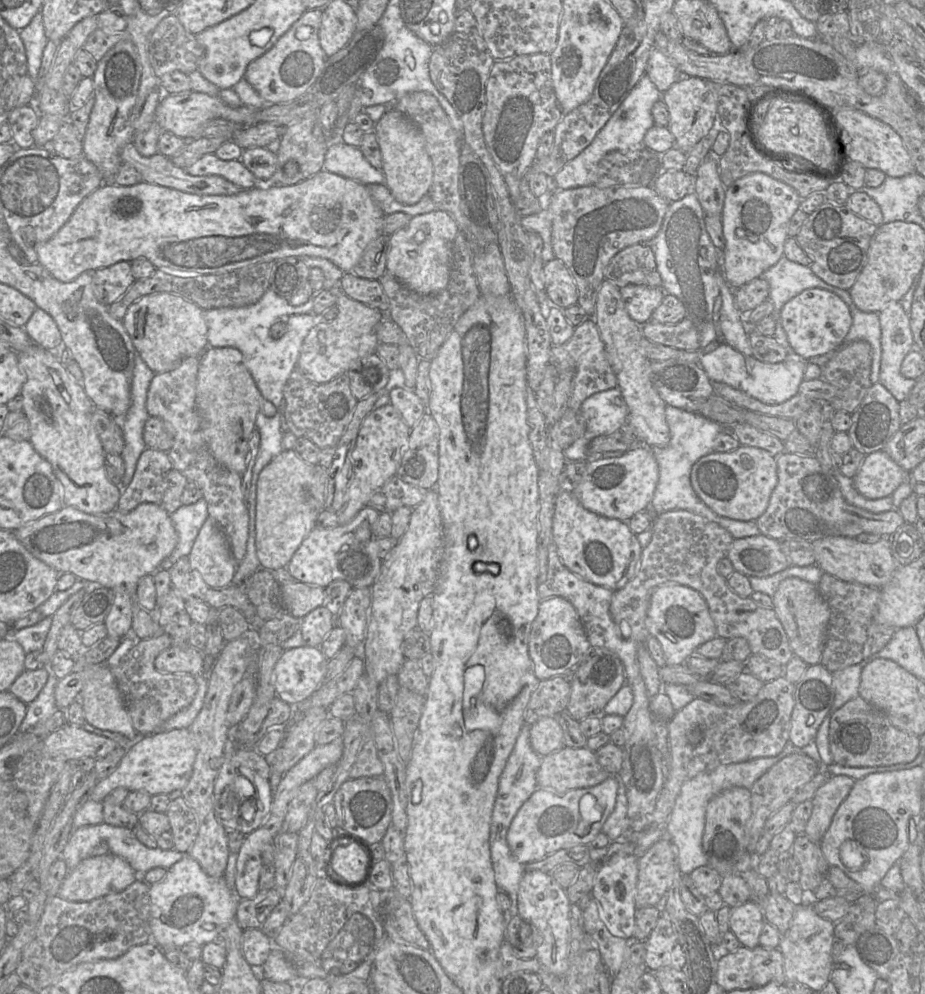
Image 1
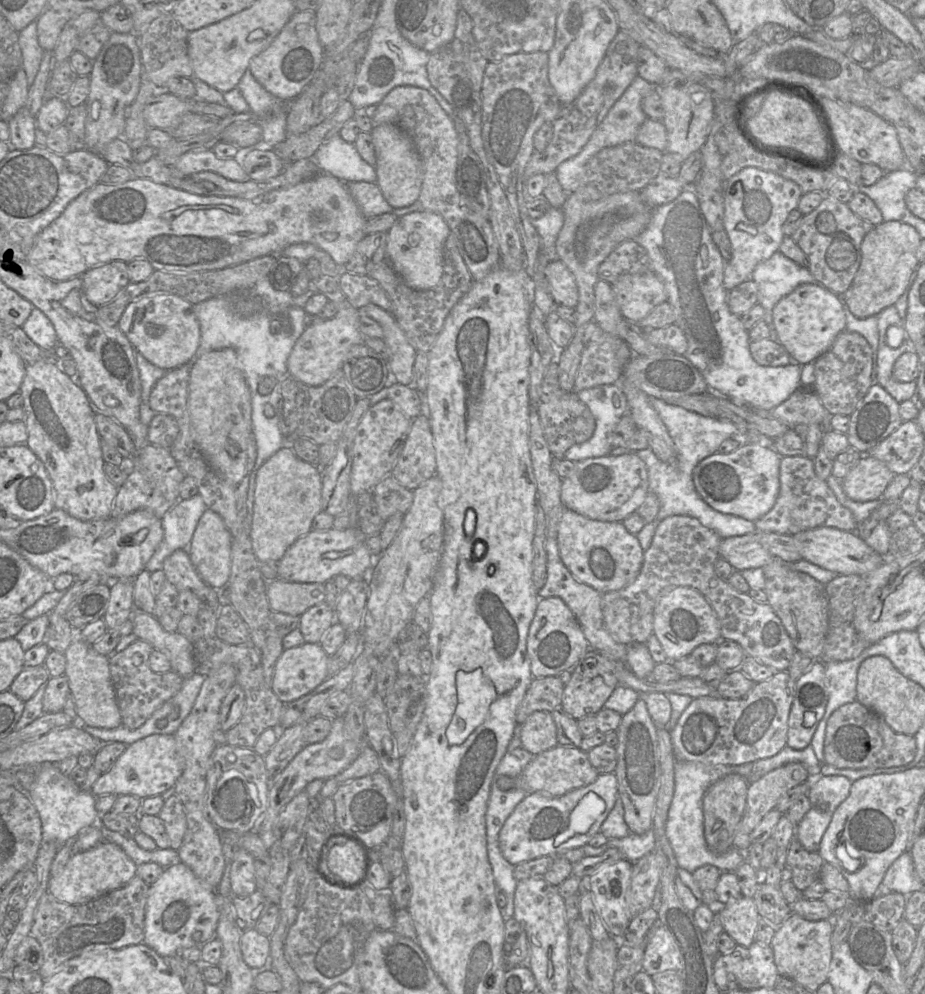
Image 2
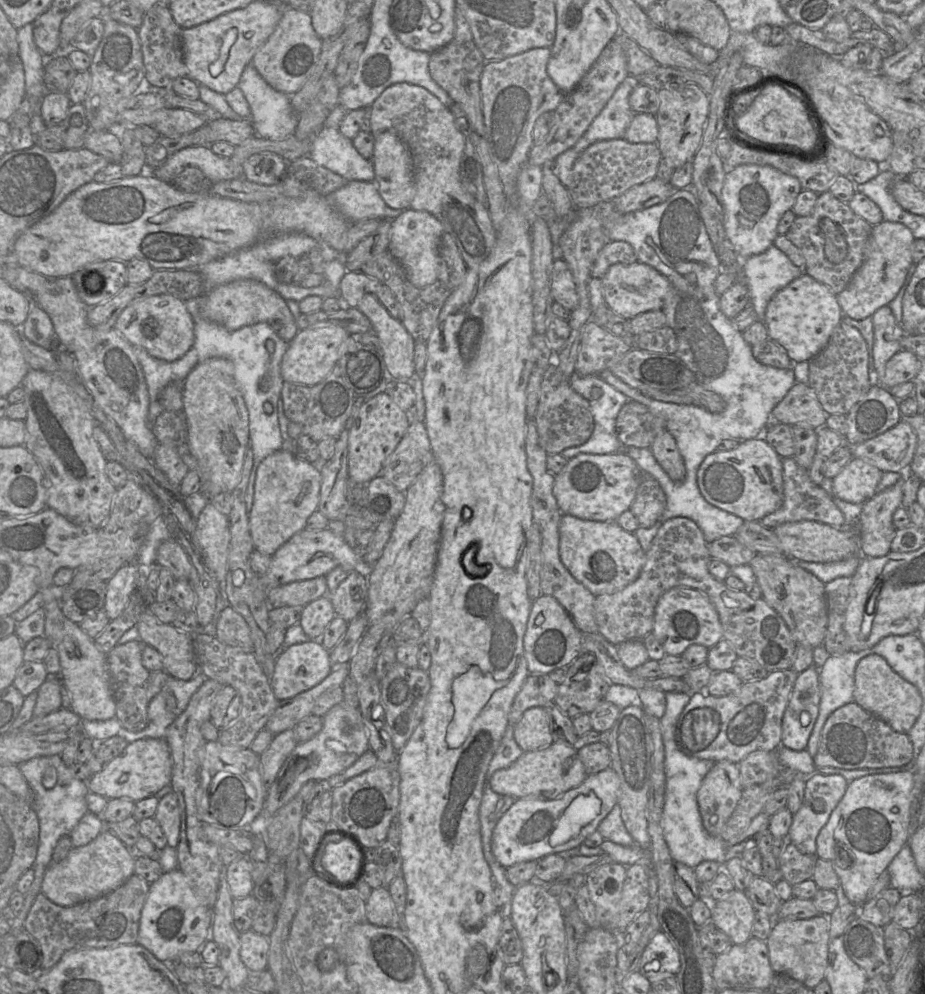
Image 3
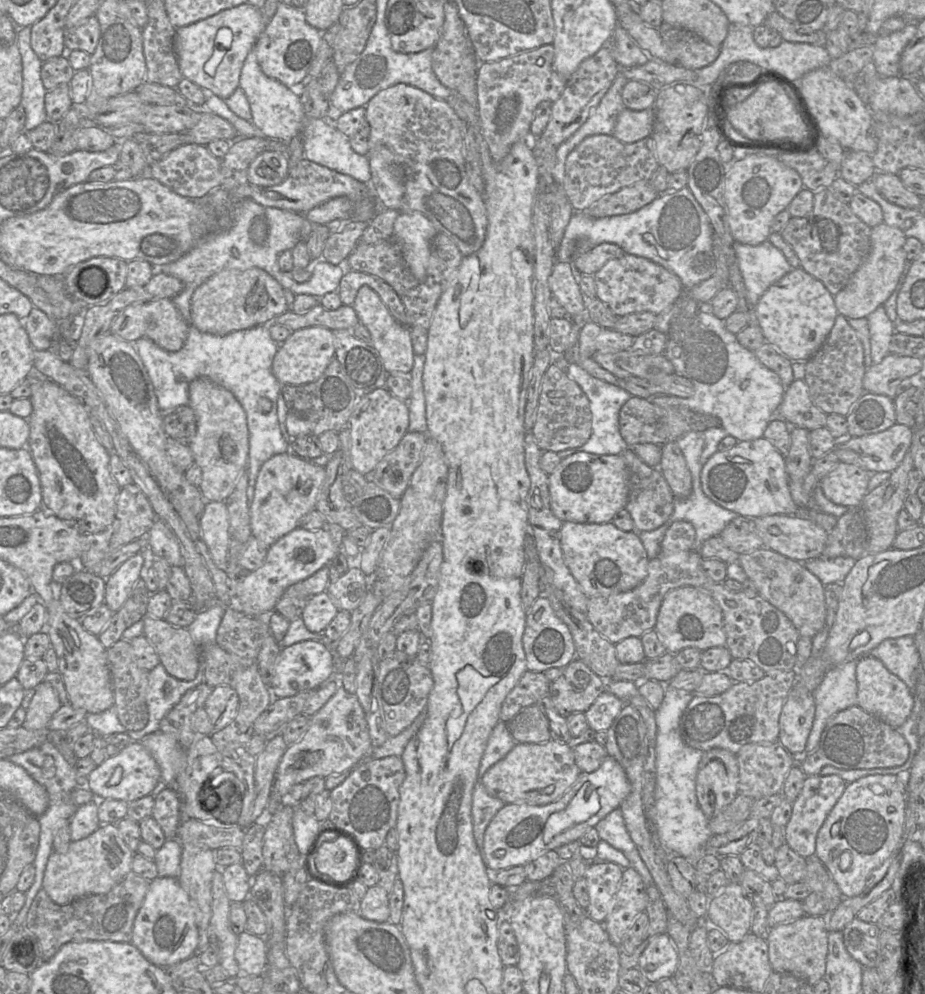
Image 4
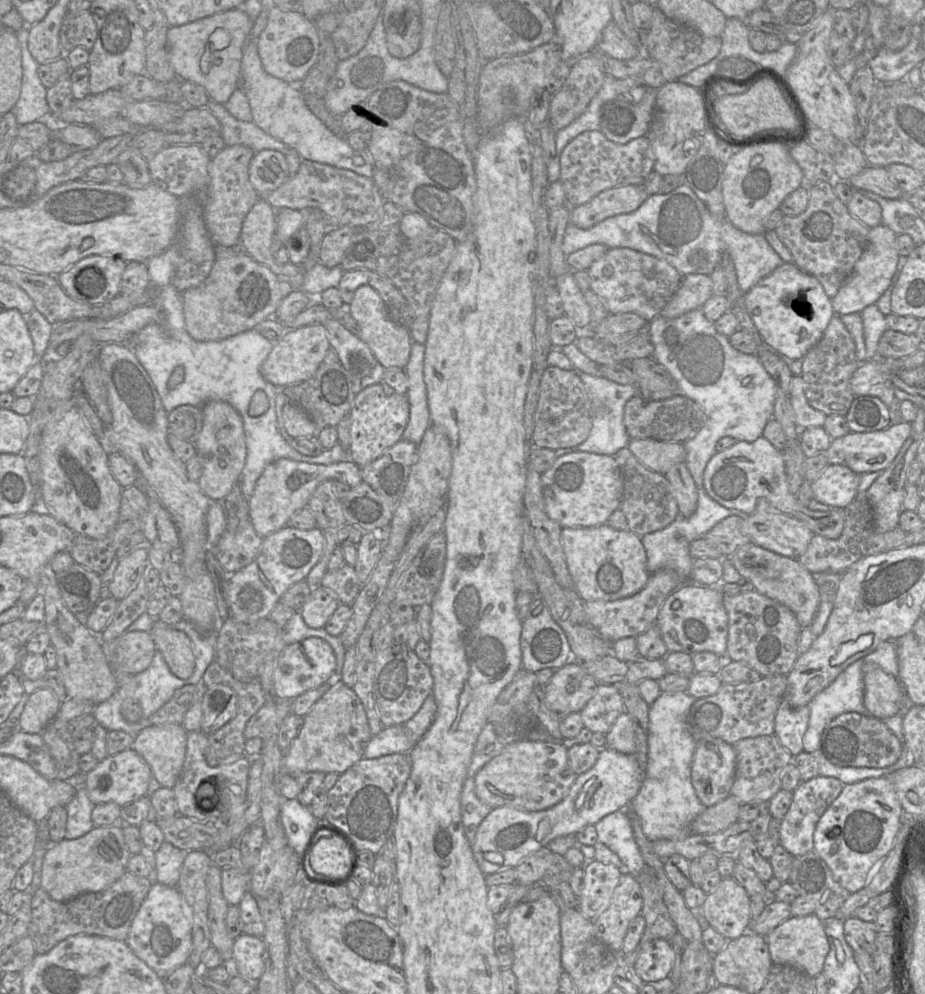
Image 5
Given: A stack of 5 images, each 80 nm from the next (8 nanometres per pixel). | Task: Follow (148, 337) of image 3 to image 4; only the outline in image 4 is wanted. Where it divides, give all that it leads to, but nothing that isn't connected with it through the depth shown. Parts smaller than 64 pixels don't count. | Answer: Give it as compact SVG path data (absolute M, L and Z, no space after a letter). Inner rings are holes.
M170 298L154 299L132 304L121 311L110 326L110 333L129 343L147 338L169 352L179 351L188 336L189 324Z

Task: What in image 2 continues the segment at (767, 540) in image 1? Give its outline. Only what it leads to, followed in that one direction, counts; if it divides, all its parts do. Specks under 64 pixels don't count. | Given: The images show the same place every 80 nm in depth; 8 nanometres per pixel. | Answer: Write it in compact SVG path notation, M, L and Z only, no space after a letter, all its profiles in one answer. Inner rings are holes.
M755 533L723 538L719 554L736 572L763 568L775 558L762 546Z

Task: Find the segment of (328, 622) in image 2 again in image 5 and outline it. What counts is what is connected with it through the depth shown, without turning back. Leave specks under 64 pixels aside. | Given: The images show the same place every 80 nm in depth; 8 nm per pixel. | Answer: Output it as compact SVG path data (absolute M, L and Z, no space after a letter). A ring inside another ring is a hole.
M318 586L311 590L310 596L302 606L300 613L309 628L322 629L339 605L339 601L332 593Z

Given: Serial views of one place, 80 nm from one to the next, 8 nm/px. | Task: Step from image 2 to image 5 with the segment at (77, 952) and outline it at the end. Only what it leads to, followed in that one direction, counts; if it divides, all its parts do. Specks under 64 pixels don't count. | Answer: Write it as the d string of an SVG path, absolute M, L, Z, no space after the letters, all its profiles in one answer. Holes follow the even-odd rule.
M126 871L118 880L102 891L85 893L67 902L53 900L39 888L32 899L32 915L28 935L32 938L37 954L46 954L66 938L78 934L97 935L126 941L128 933L146 898L152 883Z

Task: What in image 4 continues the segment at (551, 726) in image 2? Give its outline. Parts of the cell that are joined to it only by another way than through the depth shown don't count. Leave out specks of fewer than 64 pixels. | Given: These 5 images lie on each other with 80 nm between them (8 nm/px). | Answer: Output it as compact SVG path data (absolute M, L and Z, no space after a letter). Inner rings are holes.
M538 705L524 707L508 722L508 727L516 743L544 743L551 740L548 719Z

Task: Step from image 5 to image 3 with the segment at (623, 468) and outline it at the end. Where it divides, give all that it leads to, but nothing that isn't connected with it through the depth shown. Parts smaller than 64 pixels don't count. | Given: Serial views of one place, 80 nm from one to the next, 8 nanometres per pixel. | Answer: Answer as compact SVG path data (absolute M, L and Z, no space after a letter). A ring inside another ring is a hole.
M642 474L635 499L629 509L640 527L653 526L663 514L665 507L666 496L658 481L648 474Z

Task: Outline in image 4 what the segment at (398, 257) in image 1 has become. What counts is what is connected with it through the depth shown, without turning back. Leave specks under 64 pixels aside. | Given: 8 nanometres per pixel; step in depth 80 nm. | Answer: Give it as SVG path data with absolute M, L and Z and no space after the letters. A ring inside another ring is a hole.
M399 212L394 222L393 240L399 245L405 262L418 281L427 278L431 241L438 233L420 212Z

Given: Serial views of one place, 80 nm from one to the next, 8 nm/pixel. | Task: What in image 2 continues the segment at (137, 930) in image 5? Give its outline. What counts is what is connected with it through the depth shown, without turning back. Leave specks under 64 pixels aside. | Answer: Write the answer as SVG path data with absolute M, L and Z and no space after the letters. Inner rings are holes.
M184 863L165 868L148 891L145 907L144 941L162 957L175 955L183 948L202 947L216 938L219 920L217 890L200 880Z

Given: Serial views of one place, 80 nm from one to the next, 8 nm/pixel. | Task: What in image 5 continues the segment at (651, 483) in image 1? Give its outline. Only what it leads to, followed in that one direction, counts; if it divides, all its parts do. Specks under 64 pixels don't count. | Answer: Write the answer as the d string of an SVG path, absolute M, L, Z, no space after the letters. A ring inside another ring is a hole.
M572 452L557 457L553 466L541 474L545 509L549 518L561 528L596 527L607 523L611 514L619 509L623 496L623 479L611 455L589 452Z

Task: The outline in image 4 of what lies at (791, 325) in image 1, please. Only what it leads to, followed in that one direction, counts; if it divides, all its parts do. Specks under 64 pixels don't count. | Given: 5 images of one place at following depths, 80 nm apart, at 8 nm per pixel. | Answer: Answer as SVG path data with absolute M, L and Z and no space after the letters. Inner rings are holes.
M793 268L771 285L754 306L767 343L781 351L790 361L808 360L827 339L838 315L834 296L825 285L804 271Z

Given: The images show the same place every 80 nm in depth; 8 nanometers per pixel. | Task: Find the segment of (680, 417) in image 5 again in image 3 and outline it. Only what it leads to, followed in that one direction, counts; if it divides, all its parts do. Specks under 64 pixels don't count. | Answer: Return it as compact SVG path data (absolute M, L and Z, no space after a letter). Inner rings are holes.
M633 400L621 408L616 419L616 434L623 447L650 448L656 435L664 429L664 419Z

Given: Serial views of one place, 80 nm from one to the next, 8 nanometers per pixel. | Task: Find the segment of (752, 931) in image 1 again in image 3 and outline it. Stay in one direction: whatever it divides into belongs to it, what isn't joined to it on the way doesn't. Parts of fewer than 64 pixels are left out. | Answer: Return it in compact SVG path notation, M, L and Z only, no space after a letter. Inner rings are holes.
M735 888L710 903L711 921L733 944L744 944L752 937L755 910L744 891Z

